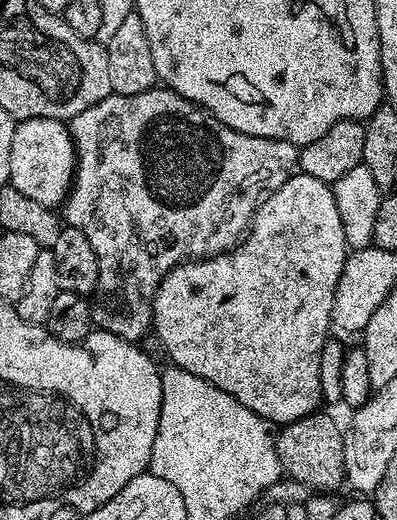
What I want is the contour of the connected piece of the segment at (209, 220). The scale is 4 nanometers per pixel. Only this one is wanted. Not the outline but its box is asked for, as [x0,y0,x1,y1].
[63,87,299,343]

